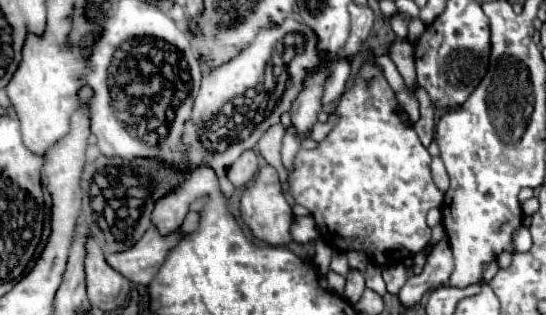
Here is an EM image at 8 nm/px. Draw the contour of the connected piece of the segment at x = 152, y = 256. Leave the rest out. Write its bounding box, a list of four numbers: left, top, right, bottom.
[108,226,180,286]

